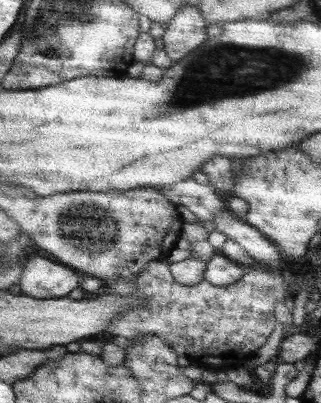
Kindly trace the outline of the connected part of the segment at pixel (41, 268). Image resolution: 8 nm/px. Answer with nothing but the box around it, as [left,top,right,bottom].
[19,256,83,300]

